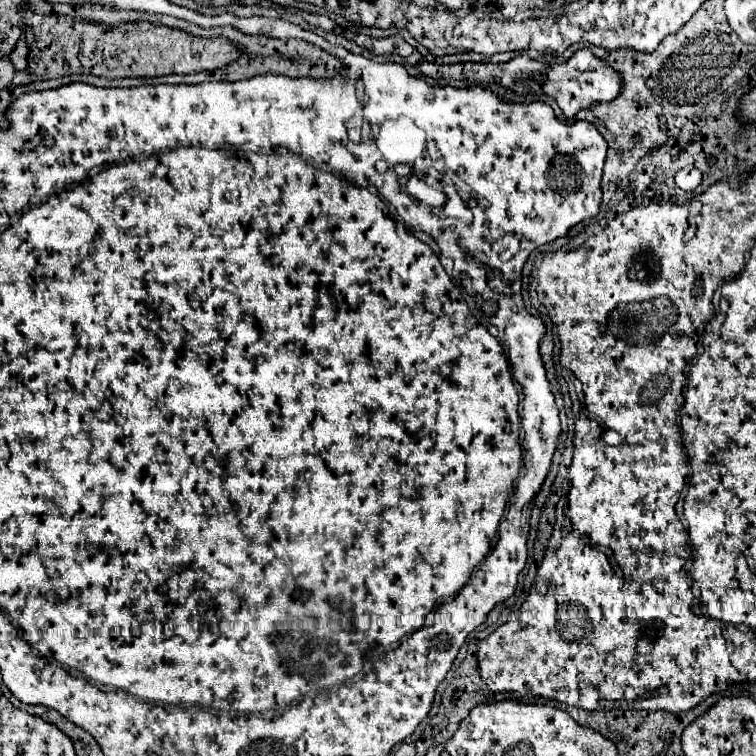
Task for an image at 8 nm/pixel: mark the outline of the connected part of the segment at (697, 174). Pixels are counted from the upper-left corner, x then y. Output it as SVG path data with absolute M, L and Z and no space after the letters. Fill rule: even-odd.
M685 167L675 175L675 183L687 193L695 191L701 185L701 171L697 171L695 167Z

